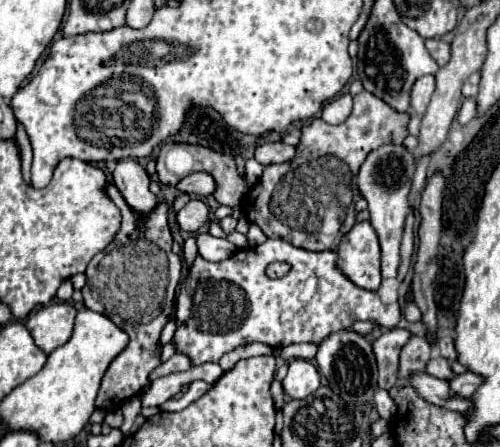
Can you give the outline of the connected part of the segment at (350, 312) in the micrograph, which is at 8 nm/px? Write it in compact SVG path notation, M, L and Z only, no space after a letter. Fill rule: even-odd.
M268 238L264 244L252 248L238 250L232 258L222 262L208 262L202 256L196 258L188 276L182 282L180 296L176 300L176 320L178 330L174 334L176 350L190 356L194 364L218 362L224 352L230 352L248 342L262 342L270 348L282 348L288 344L312 342L320 344L328 334L338 332L340 328L350 328L358 320L376 320L380 326L394 328L402 318L400 306L390 304L384 306L376 292L366 292L350 282L342 270L338 268L338 252L322 250L312 252L304 248L296 248L284 240ZM272 262L286 262L290 270L282 278L268 278L266 266Z

